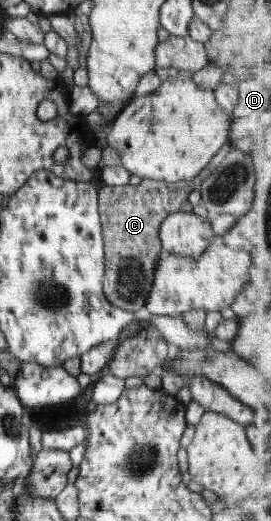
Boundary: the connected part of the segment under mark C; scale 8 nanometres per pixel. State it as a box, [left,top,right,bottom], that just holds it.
[98,178,197,312]

